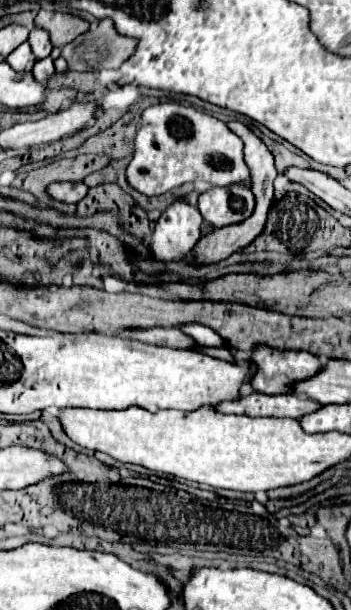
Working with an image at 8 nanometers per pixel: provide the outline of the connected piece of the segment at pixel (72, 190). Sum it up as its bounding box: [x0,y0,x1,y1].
[46,181,88,203]

